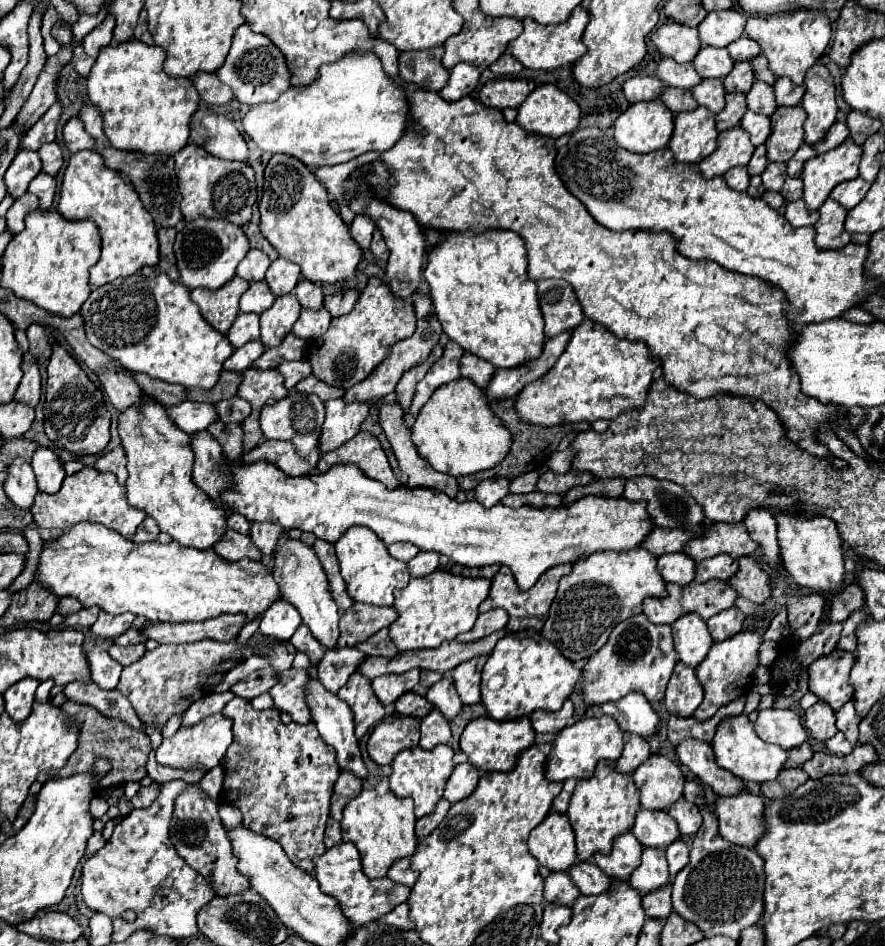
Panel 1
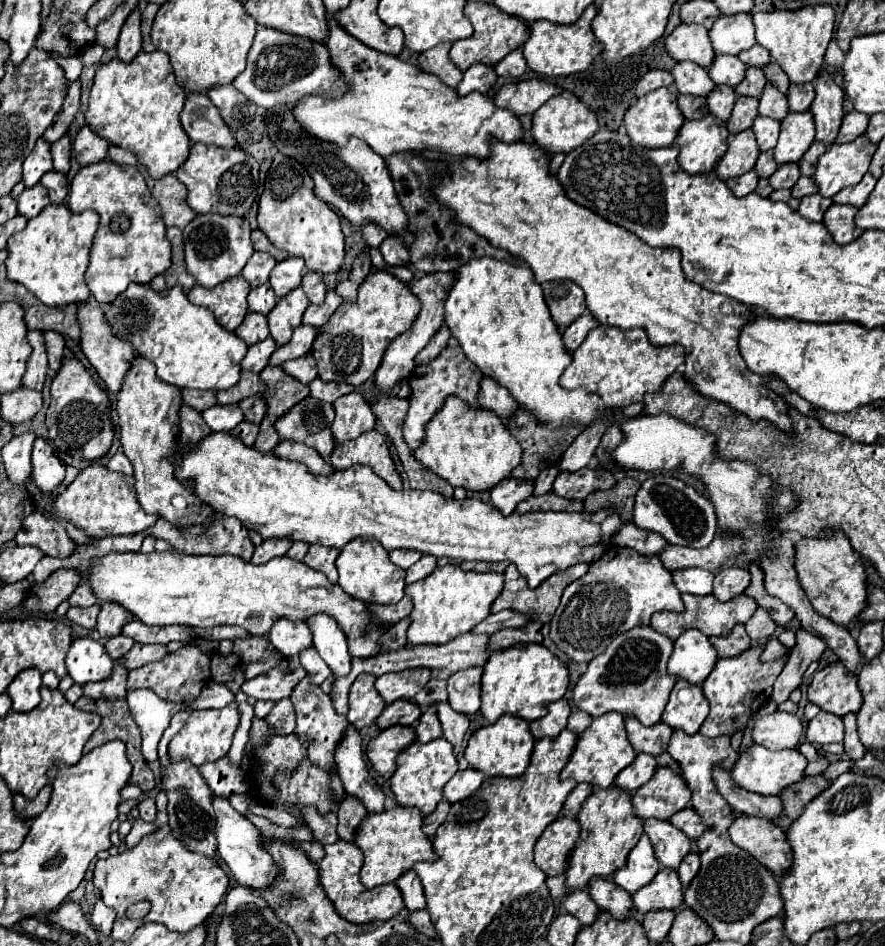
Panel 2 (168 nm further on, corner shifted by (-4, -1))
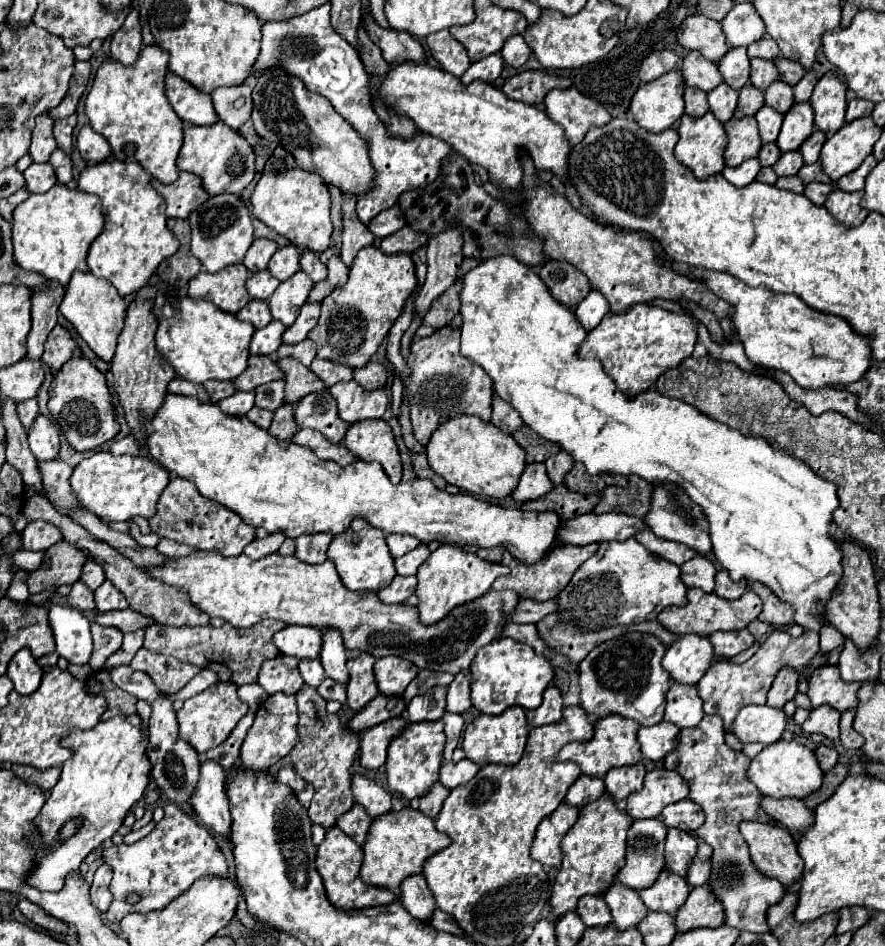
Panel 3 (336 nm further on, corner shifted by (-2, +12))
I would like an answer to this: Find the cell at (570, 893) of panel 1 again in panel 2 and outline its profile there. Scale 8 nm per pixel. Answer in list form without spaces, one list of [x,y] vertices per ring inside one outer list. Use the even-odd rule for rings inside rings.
[[[576,889],[576,891],[570,891],[570,893],[564,893],[562,899],[560,899],[562,907],[574,915],[582,925],[590,925],[596,915],[598,915],[598,905],[590,899],[588,891],[586,889]]]

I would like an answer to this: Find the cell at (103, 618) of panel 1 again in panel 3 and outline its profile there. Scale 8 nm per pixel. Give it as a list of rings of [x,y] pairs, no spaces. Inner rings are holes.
[[[106,580],[102,586],[98,586],[94,596],[96,596],[96,610],[98,612],[128,608],[128,602],[126,602],[124,594],[110,580]]]

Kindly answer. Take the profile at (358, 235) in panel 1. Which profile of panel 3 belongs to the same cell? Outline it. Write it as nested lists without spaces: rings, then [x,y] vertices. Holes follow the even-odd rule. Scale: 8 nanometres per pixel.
[[[392,206],[390,210],[384,210],[376,216],[376,220],[370,222],[370,230],[374,236],[380,236],[380,238],[386,238],[394,232],[398,232],[400,228],[404,228],[404,212],[400,206]]]

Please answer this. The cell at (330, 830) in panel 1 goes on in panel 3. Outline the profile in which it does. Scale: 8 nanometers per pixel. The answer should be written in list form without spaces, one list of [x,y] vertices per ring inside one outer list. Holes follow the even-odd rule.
[[[284,764],[282,768],[280,768],[280,774],[278,774],[278,782],[282,782],[282,784],[288,784],[288,786],[292,786],[294,788],[294,792],[298,794],[304,786],[306,786],[306,782],[304,782],[304,778],[290,766],[290,764]]]

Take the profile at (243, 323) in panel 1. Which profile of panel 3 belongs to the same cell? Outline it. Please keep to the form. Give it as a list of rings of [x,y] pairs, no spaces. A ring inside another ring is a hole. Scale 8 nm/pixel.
[[[250,300],[248,306],[244,306],[244,310],[240,310],[236,316],[240,320],[246,320],[246,322],[254,324],[254,328],[262,328],[262,326],[272,322],[268,300]]]

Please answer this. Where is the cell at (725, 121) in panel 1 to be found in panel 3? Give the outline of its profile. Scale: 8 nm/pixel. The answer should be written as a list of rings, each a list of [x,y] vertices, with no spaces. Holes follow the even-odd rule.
[[[744,86],[740,90],[740,100],[738,100],[738,108],[734,116],[736,118],[754,116],[762,106],[764,106],[764,92],[754,86]]]

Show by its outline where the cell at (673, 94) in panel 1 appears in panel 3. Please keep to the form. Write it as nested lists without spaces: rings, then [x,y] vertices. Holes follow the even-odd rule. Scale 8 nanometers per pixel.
[[[686,88],[684,92],[684,102],[686,102],[686,114],[698,118],[704,112],[708,112],[708,102],[706,102],[706,92],[694,90],[694,88]]]

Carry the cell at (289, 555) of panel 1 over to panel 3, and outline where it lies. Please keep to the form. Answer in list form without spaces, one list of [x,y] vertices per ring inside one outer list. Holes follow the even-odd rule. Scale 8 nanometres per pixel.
[[[324,630],[324,650],[320,652],[320,662],[326,670],[326,676],[338,684],[348,682],[348,668],[346,668],[346,650],[342,646],[340,634],[336,630]]]

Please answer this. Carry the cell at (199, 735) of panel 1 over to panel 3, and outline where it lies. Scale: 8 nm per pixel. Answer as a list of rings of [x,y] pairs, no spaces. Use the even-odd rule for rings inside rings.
[[[216,682],[208,690],[200,692],[198,696],[184,702],[178,710],[178,724],[180,724],[180,738],[188,742],[198,754],[208,752],[210,748],[220,746],[238,720],[248,712],[248,704],[238,698],[238,686],[234,682]]]

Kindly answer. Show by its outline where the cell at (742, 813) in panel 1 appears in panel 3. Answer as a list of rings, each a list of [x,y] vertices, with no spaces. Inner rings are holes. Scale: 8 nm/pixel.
[[[742,822],[740,824],[740,834],[744,836],[744,840],[750,846],[750,858],[754,862],[754,866],[758,868],[760,874],[768,876],[768,878],[776,878],[782,886],[790,888],[792,884],[796,884],[802,878],[802,870],[804,870],[804,862],[798,854],[796,848],[796,840],[792,838],[792,834],[788,830],[784,830],[778,824],[762,824],[762,822]]]

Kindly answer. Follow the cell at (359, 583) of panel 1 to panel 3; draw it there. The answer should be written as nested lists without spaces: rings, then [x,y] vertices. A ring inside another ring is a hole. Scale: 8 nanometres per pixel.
[[[354,518],[346,532],[332,538],[326,556],[334,562],[334,566],[338,570],[338,576],[342,578],[344,586],[348,586],[348,590],[372,590],[372,592],[378,592],[384,586],[388,586],[388,582],[392,582],[392,578],[396,576],[394,558],[414,550],[418,544],[420,542],[414,536],[408,536],[408,534],[388,534],[388,536],[384,536],[382,530],[370,526],[366,520]]]

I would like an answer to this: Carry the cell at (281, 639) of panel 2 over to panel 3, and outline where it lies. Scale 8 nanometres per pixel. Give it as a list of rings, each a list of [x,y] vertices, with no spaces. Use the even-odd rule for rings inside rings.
[[[286,626],[274,638],[280,654],[298,658],[298,660],[316,660],[322,648],[322,632],[308,630],[304,626]]]

